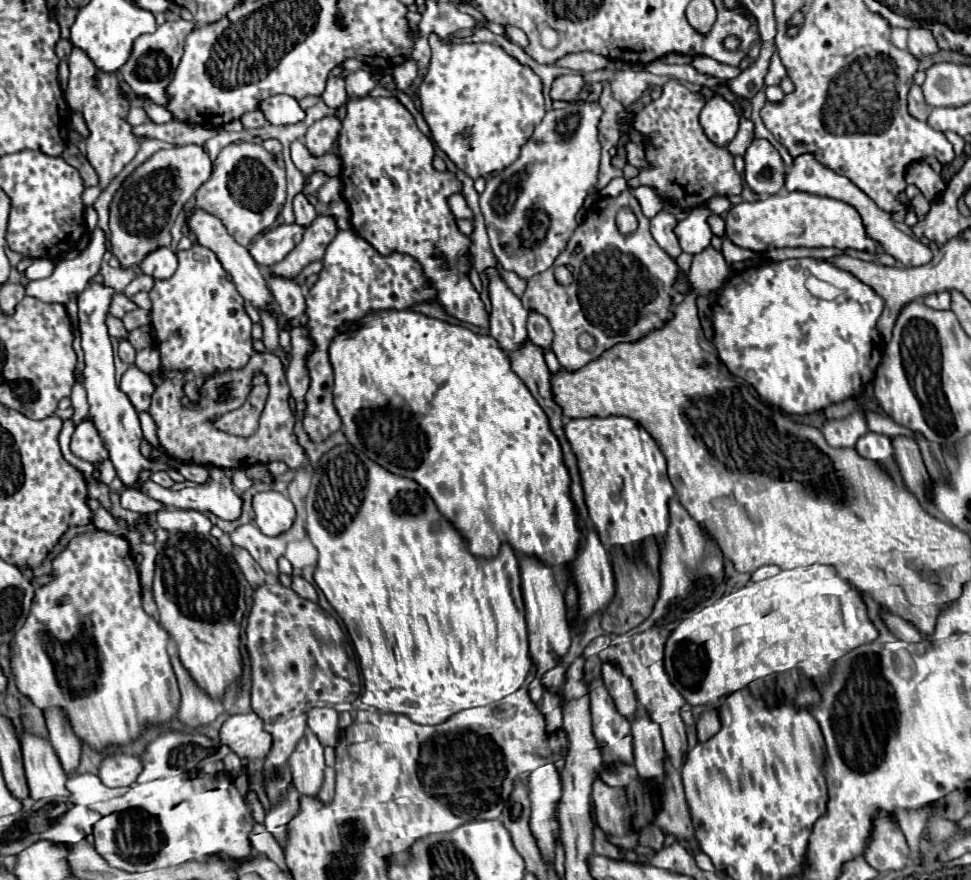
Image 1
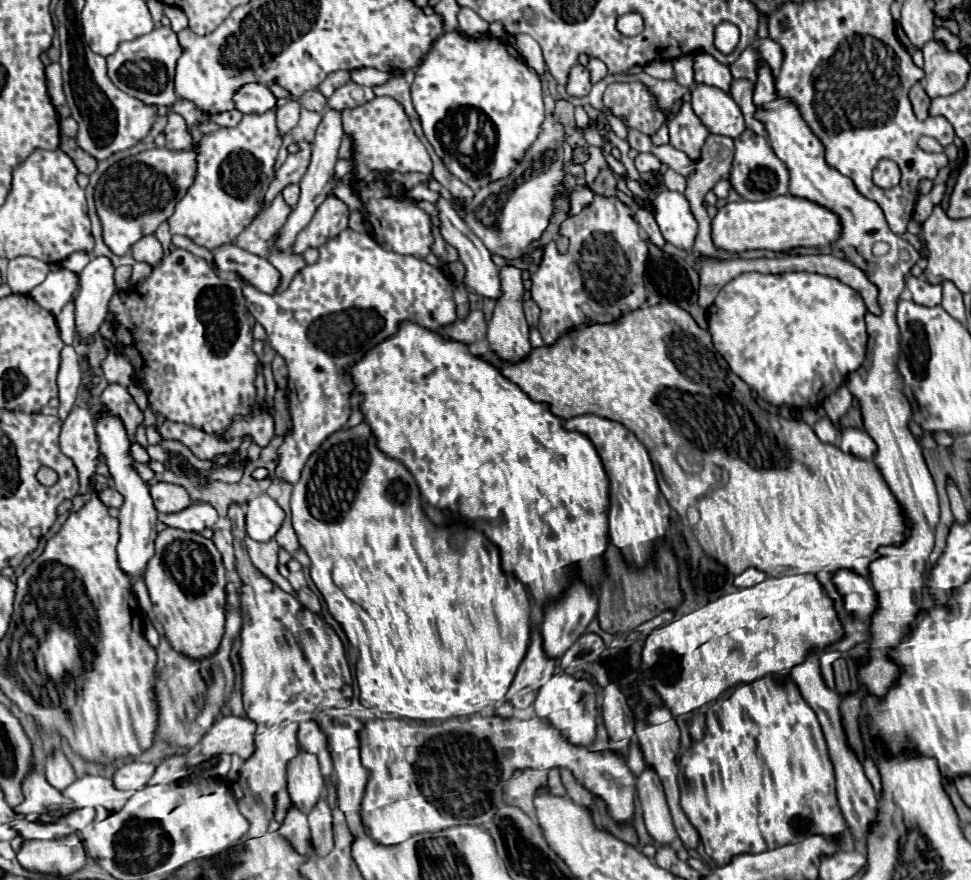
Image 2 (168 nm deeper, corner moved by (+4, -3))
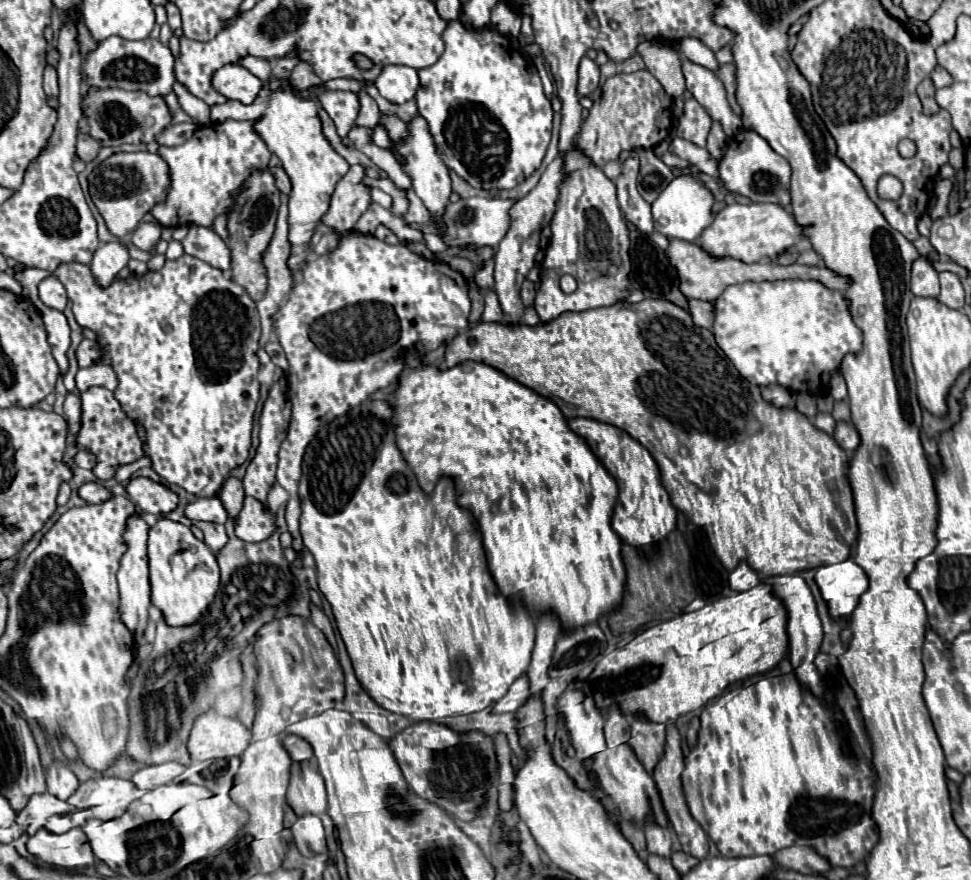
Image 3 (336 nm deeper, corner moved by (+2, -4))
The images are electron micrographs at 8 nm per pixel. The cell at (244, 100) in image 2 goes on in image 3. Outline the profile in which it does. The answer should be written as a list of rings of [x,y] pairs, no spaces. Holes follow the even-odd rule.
[[[229,63],[213,73],[211,85],[227,99],[237,99],[249,105],[255,99],[255,93],[259,93],[259,89],[263,87],[263,81],[251,75],[239,63]]]

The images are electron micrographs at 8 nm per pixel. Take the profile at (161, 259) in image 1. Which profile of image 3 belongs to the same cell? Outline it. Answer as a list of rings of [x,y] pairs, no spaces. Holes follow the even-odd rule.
[[[141,221],[137,225],[137,229],[133,231],[133,245],[137,245],[143,251],[153,251],[155,245],[159,243],[159,233],[161,233],[161,225],[159,223],[145,223]]]

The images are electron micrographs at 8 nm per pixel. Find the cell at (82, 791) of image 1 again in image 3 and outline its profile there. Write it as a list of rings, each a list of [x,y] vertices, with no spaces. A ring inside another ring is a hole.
[[[99,777],[89,779],[79,785],[79,789],[67,799],[77,809],[91,809],[89,819],[97,818],[102,821],[121,817],[129,803],[139,799],[145,791],[137,789],[131,781],[117,777]]]

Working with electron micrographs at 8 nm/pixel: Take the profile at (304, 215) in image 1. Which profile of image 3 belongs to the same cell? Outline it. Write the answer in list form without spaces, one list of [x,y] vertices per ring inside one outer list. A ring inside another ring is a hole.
[[[269,167],[269,173],[275,177],[275,185],[281,193],[289,193],[291,191],[291,183],[289,183],[289,177],[287,173],[281,169],[281,167]]]

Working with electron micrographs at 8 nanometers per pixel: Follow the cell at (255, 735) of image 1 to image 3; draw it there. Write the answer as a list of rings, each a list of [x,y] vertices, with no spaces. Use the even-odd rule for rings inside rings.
[[[213,709],[201,713],[191,727],[187,751],[193,761],[241,755],[251,743],[251,731],[237,719],[217,715]]]

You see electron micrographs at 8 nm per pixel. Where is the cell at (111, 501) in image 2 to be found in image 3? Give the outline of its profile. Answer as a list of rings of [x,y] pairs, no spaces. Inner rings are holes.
[[[83,483],[79,487],[79,497],[85,499],[87,503],[103,503],[111,497],[111,493],[99,483]]]

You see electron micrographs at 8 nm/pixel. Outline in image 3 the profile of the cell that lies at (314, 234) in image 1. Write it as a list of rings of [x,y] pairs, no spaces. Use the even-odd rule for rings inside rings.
[[[363,165],[349,167],[347,175],[335,187],[327,217],[323,217],[323,223],[327,227],[333,227],[339,233],[351,231],[357,219],[367,211],[367,207],[371,205],[371,187],[363,185],[363,177]]]

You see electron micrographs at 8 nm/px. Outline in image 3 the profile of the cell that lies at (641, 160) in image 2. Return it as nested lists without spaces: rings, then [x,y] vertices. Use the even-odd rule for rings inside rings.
[[[631,153],[629,159],[623,163],[619,179],[615,181],[617,201],[627,221],[631,221],[639,231],[651,233],[653,231],[651,205],[637,191],[637,173],[639,173],[639,157],[637,153]]]

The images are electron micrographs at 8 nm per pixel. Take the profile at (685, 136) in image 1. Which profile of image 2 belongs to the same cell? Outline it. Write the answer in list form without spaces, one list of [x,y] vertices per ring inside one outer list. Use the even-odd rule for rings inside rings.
[[[683,102],[681,110],[667,120],[671,146],[685,152],[693,162],[701,160],[701,148],[709,136],[709,130],[695,116],[689,102]]]

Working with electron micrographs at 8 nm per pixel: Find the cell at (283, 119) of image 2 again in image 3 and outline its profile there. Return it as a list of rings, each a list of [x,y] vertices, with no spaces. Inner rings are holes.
[[[307,61],[297,63],[297,67],[291,73],[291,81],[293,81],[295,89],[299,89],[301,93],[307,93],[307,89],[311,85],[321,85],[321,79],[315,75],[315,71],[311,69],[311,65]]]

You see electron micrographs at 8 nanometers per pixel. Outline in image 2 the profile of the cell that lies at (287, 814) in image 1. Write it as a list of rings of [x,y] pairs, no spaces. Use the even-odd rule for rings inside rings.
[[[291,806],[281,828],[279,828],[279,834],[291,842],[291,846],[295,848],[295,852],[307,856],[311,852],[311,846],[309,846],[309,822],[307,822],[307,814],[303,814],[299,808]]]

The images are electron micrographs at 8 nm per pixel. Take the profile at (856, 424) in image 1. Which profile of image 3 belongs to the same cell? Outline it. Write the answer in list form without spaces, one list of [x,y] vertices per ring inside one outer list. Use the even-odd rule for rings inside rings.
[[[817,413],[815,415],[815,421],[813,421],[813,425],[817,427],[817,429],[821,429],[821,431],[825,431],[825,433],[833,433],[833,429],[835,429],[835,421],[833,421],[833,417],[829,415],[829,413]]]

